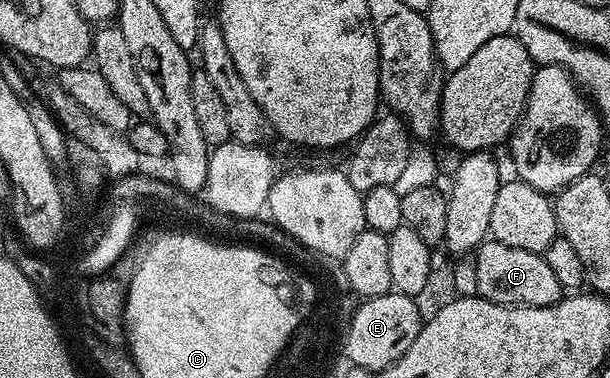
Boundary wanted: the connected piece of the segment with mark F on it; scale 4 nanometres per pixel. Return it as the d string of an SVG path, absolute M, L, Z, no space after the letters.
M486 239L477 246L475 256L477 291L489 301L500 305L547 307L554 305L563 296L560 283L557 282L551 267L547 267L544 256L540 253L519 251L519 247L507 247L507 243Z

